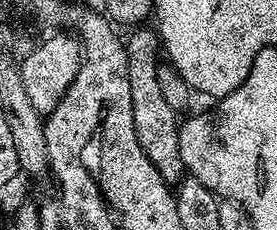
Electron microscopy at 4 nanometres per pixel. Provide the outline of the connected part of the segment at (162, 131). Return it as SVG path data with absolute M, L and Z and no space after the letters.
M135 28L126 35L127 67L129 68L129 96L133 100L133 128L137 132L137 140L149 156L153 168L161 172L161 176L168 184L178 184L183 181L185 171L181 160L181 122L173 108L164 99L160 89L157 74L161 65L161 43L159 35L154 29Z

